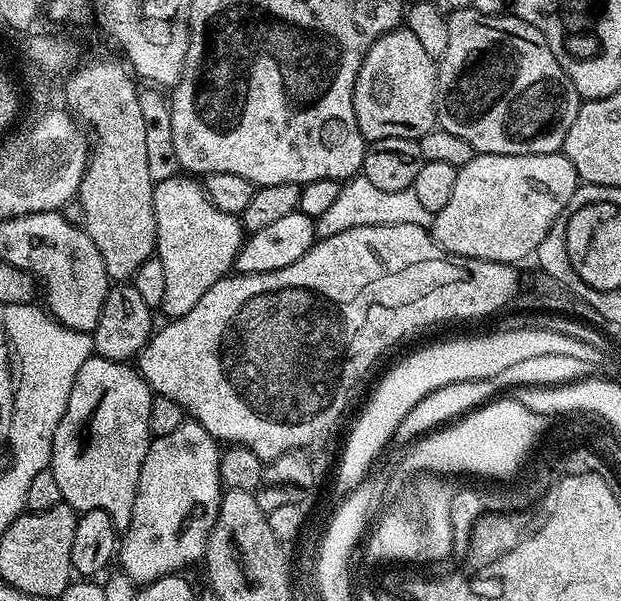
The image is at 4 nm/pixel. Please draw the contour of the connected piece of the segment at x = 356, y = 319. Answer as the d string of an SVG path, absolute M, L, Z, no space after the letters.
M399 223L398 225L364 225L343 231L339 235L320 238L305 254L295 263L291 263L282 269L267 271L266 273L243 273L240 275L227 275L187 315L172 318L168 323L156 330L149 338L144 349L139 354L139 372L149 384L154 394L167 399L175 399L182 409L197 424L202 425L212 437L221 443L246 445L262 462L274 461L276 457L282 457L285 453L305 451L308 445L321 441L332 429L338 428L337 412L341 410L341 401L345 401L345 389L353 385L357 373L362 373L365 365L377 357L377 353L390 352L396 341L404 339L408 333L416 329L425 329L436 321L449 321L445 323L457 323L453 321L469 321L472 317L489 317L497 313L513 296L522 288L521 277L516 273L513 265L504 265L498 261L484 261L474 257L456 257L453 253L447 253L433 239L433 234L426 226L412 225L411 223Z

